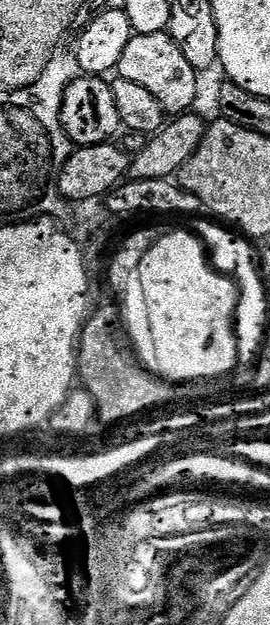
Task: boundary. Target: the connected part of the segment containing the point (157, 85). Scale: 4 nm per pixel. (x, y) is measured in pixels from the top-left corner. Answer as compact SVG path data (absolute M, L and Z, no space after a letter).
M168 31L133 35L131 42L127 42L127 50L123 50L123 58L119 58L115 72L120 79L135 82L143 86L143 90L155 94L166 113L184 114L194 107L193 103L197 100L198 69L193 68L187 58L183 58L183 50L179 50Z

